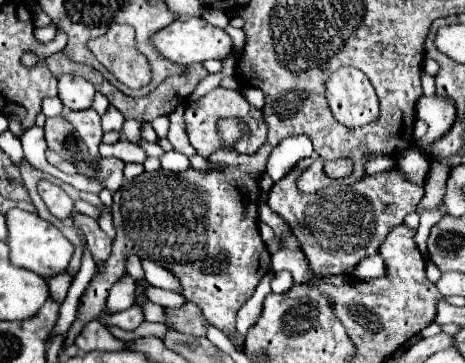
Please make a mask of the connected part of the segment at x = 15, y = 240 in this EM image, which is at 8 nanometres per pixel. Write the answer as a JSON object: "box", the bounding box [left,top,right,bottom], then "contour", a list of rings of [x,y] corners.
{"box":[5,208,73,278],"contour":[[[21,208],[9,210],[5,214],[5,220],[9,230],[9,236],[7,236],[7,246],[11,250],[9,260],[17,264],[17,268],[25,268],[39,276],[51,278],[69,266],[69,260],[73,256],[73,244],[51,222],[39,218],[37,214],[25,212]]]}

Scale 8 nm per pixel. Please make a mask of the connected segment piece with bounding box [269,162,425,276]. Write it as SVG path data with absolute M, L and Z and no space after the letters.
M299 162L293 172L273 184L269 192L269 206L293 228L293 234L299 238L315 276L345 274L365 256L377 254L377 244L381 244L395 226L403 224L409 212L415 212L425 194L423 186L409 182L401 168L363 174L363 178L351 186L337 186L337 194L333 194L331 186L315 194L303 194L297 190L295 182L305 166L305 162Z

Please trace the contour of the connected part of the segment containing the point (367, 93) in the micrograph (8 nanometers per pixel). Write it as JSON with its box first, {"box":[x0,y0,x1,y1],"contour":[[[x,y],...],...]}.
{"box":[325,68,380,128],"contour":[[[339,68],[325,82],[325,96],[333,116],[348,128],[375,122],[380,115],[376,92],[357,68]]]}

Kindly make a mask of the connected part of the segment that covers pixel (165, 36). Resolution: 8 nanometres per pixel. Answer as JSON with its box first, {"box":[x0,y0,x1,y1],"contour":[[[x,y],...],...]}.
{"box":[151,18,233,64],"contour":[[[189,18],[189,20],[175,20],[169,26],[161,28],[159,32],[155,32],[151,36],[151,44],[153,48],[167,60],[171,60],[173,64],[193,64],[193,62],[205,62],[209,58],[221,60],[227,54],[233,52],[233,42],[227,36],[225,30],[215,28],[211,24],[207,24],[203,18]]]}

